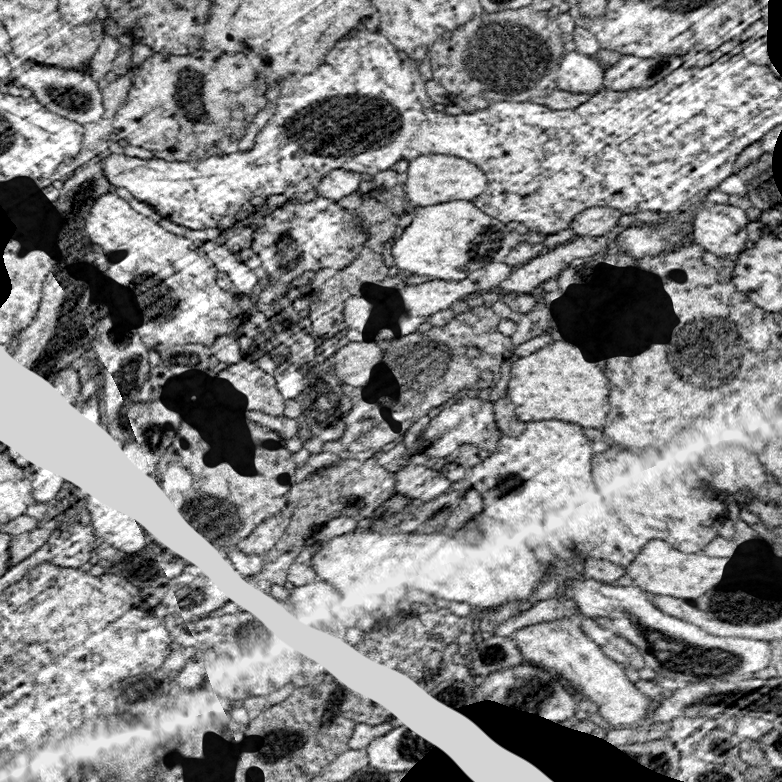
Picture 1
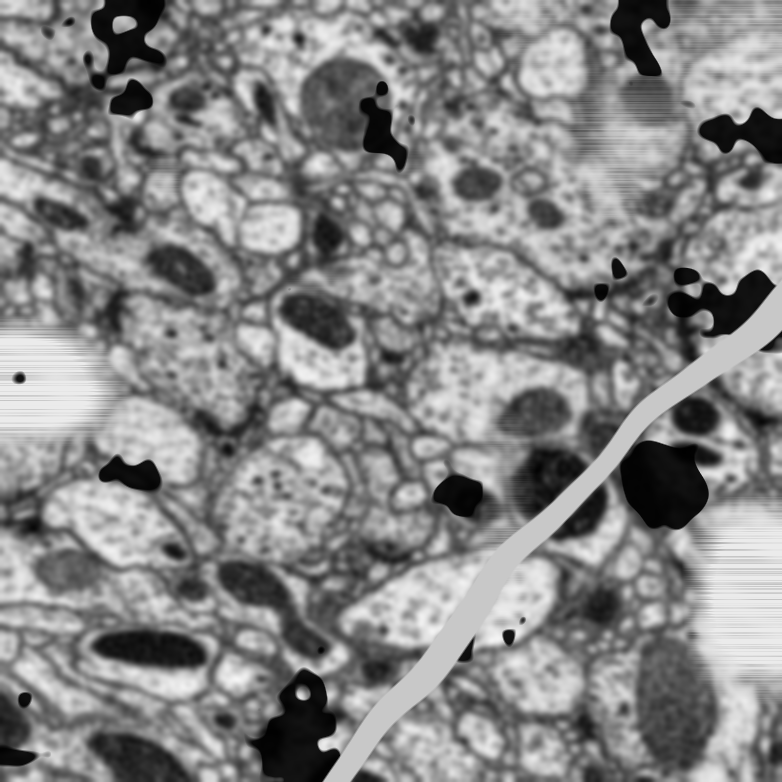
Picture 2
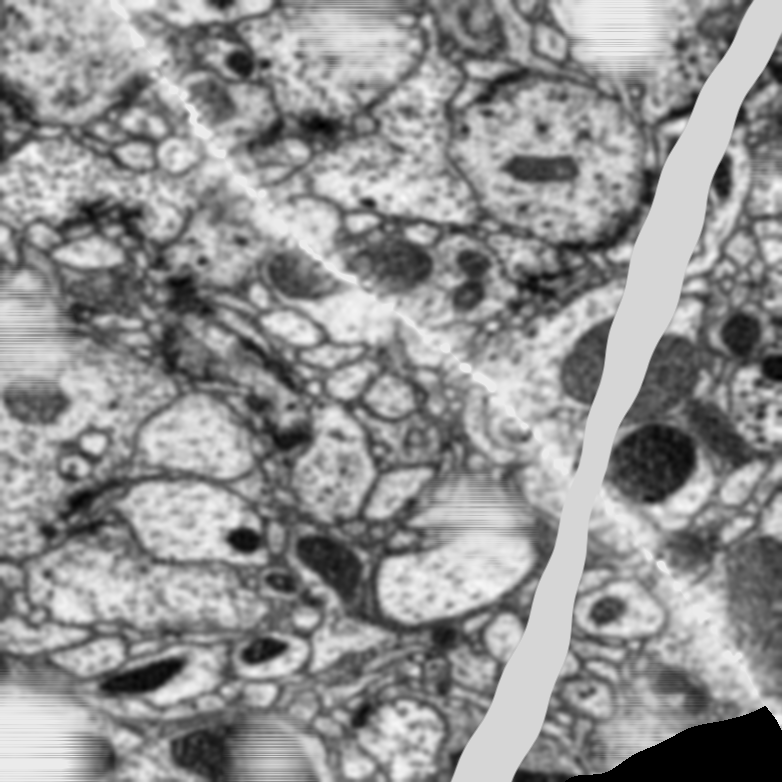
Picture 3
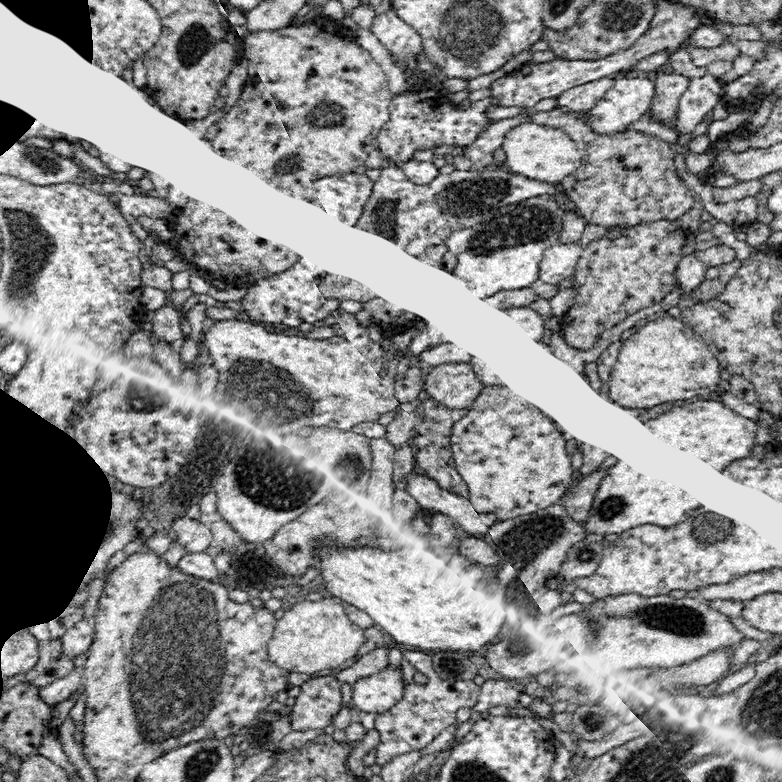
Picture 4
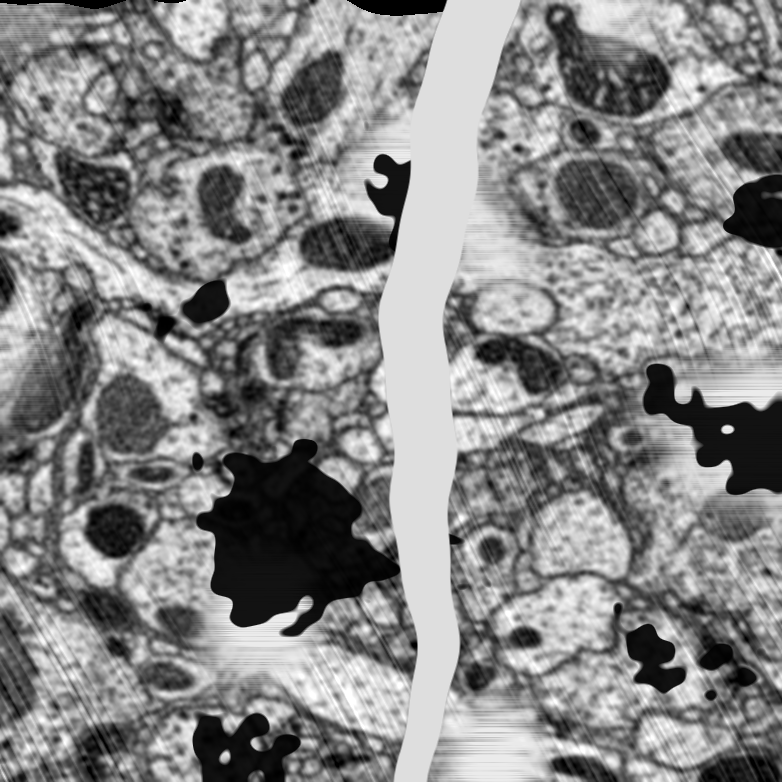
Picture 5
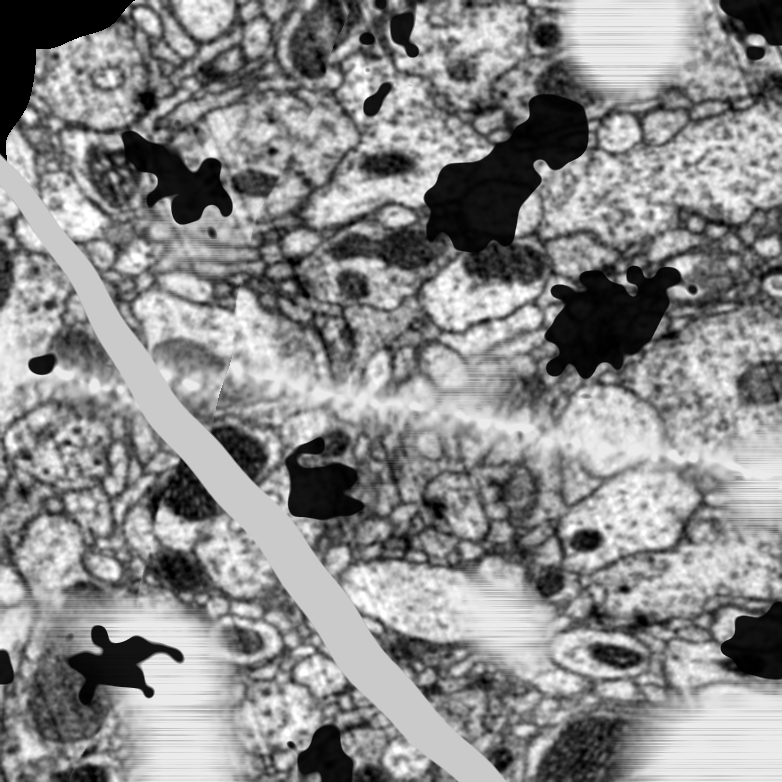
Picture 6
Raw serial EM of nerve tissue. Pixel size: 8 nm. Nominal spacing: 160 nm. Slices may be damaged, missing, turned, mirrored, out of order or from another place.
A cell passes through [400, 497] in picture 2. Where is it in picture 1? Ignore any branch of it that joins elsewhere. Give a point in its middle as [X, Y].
[419, 482]

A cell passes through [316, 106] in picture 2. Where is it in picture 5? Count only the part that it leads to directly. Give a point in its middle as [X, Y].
[493, 133]

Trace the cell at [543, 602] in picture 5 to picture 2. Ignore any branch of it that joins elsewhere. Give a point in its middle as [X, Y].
[118, 523]

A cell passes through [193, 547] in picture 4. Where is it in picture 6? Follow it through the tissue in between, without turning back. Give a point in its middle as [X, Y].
[93, 510]

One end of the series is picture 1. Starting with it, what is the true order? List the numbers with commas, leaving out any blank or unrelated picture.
1, 5, 6, 3, 4, 2

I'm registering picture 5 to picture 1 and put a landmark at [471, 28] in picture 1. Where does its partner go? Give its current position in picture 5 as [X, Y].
[554, 157]

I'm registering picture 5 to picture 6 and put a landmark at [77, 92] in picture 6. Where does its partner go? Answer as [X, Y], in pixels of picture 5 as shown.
[61, 117]

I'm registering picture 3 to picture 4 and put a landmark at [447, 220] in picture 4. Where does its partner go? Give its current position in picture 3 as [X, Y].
[406, 289]

